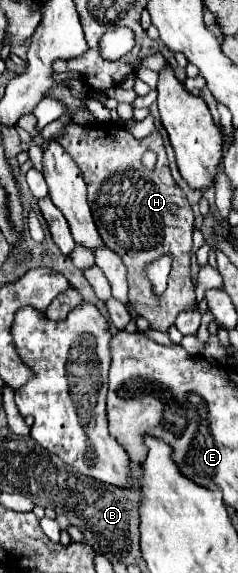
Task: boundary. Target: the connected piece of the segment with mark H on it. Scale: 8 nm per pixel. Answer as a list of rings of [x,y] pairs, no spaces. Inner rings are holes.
[[[68,122],[64,126],[64,134],[54,136],[54,140],[58,140],[58,144],[62,144],[78,164],[88,186],[88,204],[92,208],[96,228],[104,244],[114,250],[128,268],[130,302],[136,306],[140,316],[150,320],[154,330],[166,332],[180,312],[198,308],[198,302],[190,276],[194,216],[184,192],[170,174],[160,132],[152,132],[138,140],[114,122],[100,122],[90,128]],[[146,150],[156,152],[154,170],[148,170],[142,164],[142,154]],[[164,254],[172,254],[170,280],[164,294],[154,296],[150,280],[146,278],[146,264]]]

